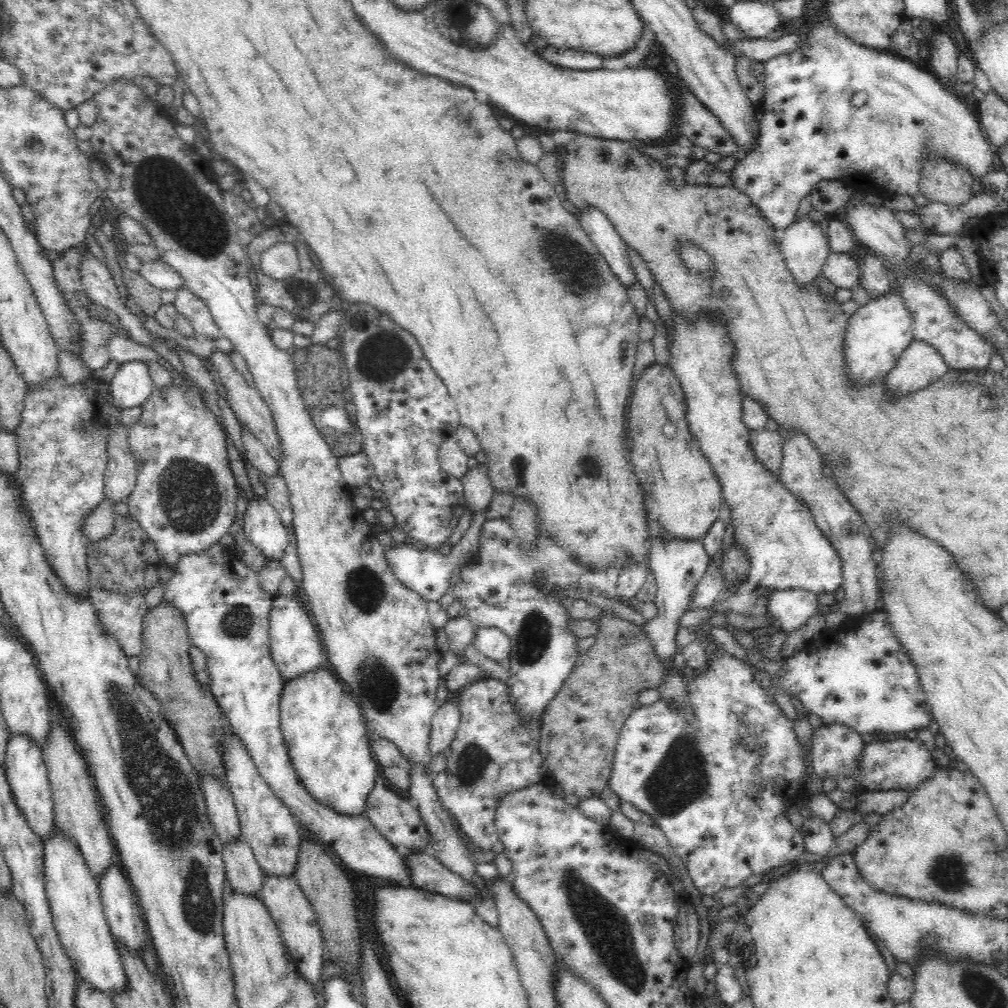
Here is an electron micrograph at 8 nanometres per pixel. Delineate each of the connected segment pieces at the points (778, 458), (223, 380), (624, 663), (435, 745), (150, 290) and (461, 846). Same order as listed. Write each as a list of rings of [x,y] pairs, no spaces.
[[[774,427],[749,431],[750,448],[766,470],[778,475],[783,462],[783,436]]]
[[[216,350],[211,354],[209,361],[213,365],[213,374],[217,378],[217,382],[222,389],[225,400],[233,409],[235,417],[246,423],[246,426],[254,433],[254,436],[264,444],[268,454],[276,459],[276,462],[279,462],[281,459],[281,442],[277,435],[272,411],[268,408],[268,405],[265,403],[262,395],[258,392],[258,389],[255,386],[248,386],[246,379],[242,378],[237,373],[235,367],[232,365],[231,358],[228,357],[228,353]]]
[[[600,615],[594,619],[597,622],[594,645],[576,659],[562,688],[543,711],[540,725],[539,752],[544,759],[544,782],[560,787],[564,794],[578,796],[580,801],[599,796],[602,789],[606,788],[617,741],[624,722],[634,711],[633,704],[638,700],[638,692],[657,689],[665,677],[665,666],[640,625],[616,616]]]
[[[448,701],[438,708],[431,722],[430,755],[432,757],[443,754],[450,747],[460,722],[458,704]]]
[[[127,268],[122,270],[122,279],[126,284],[128,295],[135,301],[142,313],[153,317],[163,304],[161,291],[148,283],[139,272],[133,272]]]
[[[414,763],[412,765],[412,770],[408,772],[408,792],[410,793],[410,800],[418,807],[420,817],[422,817],[422,821],[426,823],[428,831],[430,831],[430,837],[433,838],[431,846],[433,846],[433,850],[435,851],[435,857],[450,870],[453,870],[456,874],[462,875],[464,879],[468,879],[472,882],[479,882],[475,873],[477,863],[471,859],[467,843],[458,831],[450,811],[442,806],[442,801],[440,797],[438,797],[438,793],[433,786],[433,774],[427,772],[427,768],[423,768],[423,766],[418,765],[418,763]]]

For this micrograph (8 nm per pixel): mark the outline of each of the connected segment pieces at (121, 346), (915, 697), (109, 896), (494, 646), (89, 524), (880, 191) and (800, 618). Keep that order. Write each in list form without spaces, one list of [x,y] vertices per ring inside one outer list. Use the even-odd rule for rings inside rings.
[[[110,335],[107,338],[107,345],[111,360],[115,360],[120,365],[134,360],[142,362],[158,362],[160,356],[152,347],[138,344],[132,339],[123,335]]]
[[[883,610],[874,611],[868,613],[866,616],[859,617],[856,620],[848,619],[839,625],[837,629],[825,628],[819,634],[815,635],[805,647],[796,652],[791,657],[783,658],[781,669],[777,676],[779,676],[779,686],[781,690],[785,692],[789,698],[798,698],[802,702],[802,705],[806,710],[812,714],[818,715],[823,723],[840,723],[848,726],[852,730],[856,730],[863,742],[870,744],[870,742],[880,742],[872,738],[872,733],[907,733],[912,735],[914,732],[920,729],[926,729],[931,722],[933,722],[933,715],[931,709],[928,707],[928,703],[925,699],[925,692],[923,691],[919,676],[917,673],[917,667],[908,658],[906,651],[902,648],[902,645],[898,642],[898,639],[894,636],[890,623],[887,621],[886,612]]]
[[[115,859],[112,866],[98,879],[101,903],[106,915],[106,921],[110,927],[112,936],[118,939],[130,952],[138,953],[148,948],[146,940],[146,921],[144,920],[142,909],[139,906],[138,897],[135,895],[132,885],[126,876],[120,872],[118,861]]]
[[[494,626],[478,627],[475,630],[472,643],[484,656],[499,663],[508,662],[511,640],[499,628]]]
[[[106,496],[99,503],[81,524],[82,534],[87,541],[98,542],[106,538],[113,529],[114,503]]]
[[[824,13],[820,24],[809,34],[802,36],[802,43],[798,50],[790,50],[788,54],[780,54],[776,58],[770,58],[764,62],[763,82],[765,95],[762,100],[762,119],[758,126],[758,142],[754,142],[752,150],[746,153],[744,158],[738,160],[736,166],[733,166],[728,175],[732,177],[732,186],[742,191],[750,200],[760,209],[765,219],[773,226],[774,230],[780,235],[789,226],[792,225],[796,216],[796,211],[800,204],[800,200],[807,194],[810,194],[814,184],[821,180],[844,180],[844,182],[852,182],[852,184],[864,184],[868,186],[868,194],[874,194],[881,198],[887,196],[898,196],[900,194],[913,197],[919,191],[919,182],[921,177],[921,160],[926,153],[936,155],[936,157],[946,157],[948,161],[952,160],[958,165],[970,169],[972,178],[978,176],[981,180],[986,173],[994,170],[996,165],[995,149],[982,135],[983,129],[980,128],[978,115],[975,113],[974,104],[964,100],[959,93],[944,84],[940,79],[932,74],[918,68],[913,61],[904,59],[898,55],[883,54],[878,49],[868,49],[864,45],[850,40],[843,33],[827,20],[828,15]],[[854,92],[866,92],[868,94],[867,102],[856,107],[852,105],[852,96]]]
[[[801,588],[775,590],[767,602],[769,614],[777,618],[786,634],[806,624],[808,618],[817,614],[819,606],[817,595]]]

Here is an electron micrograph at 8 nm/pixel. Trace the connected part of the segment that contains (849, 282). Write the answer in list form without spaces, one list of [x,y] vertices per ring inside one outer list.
[[[834,253],[828,256],[822,273],[824,276],[840,289],[852,289],[858,285],[861,272],[858,272],[854,258],[848,253]]]

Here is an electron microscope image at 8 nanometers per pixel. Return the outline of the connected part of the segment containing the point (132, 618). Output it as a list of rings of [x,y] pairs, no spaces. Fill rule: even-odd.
[[[91,587],[88,599],[96,609],[104,630],[119,642],[125,654],[128,657],[139,655],[142,650],[142,620],[148,612],[144,594],[133,594],[133,592],[132,594],[118,594]]]

